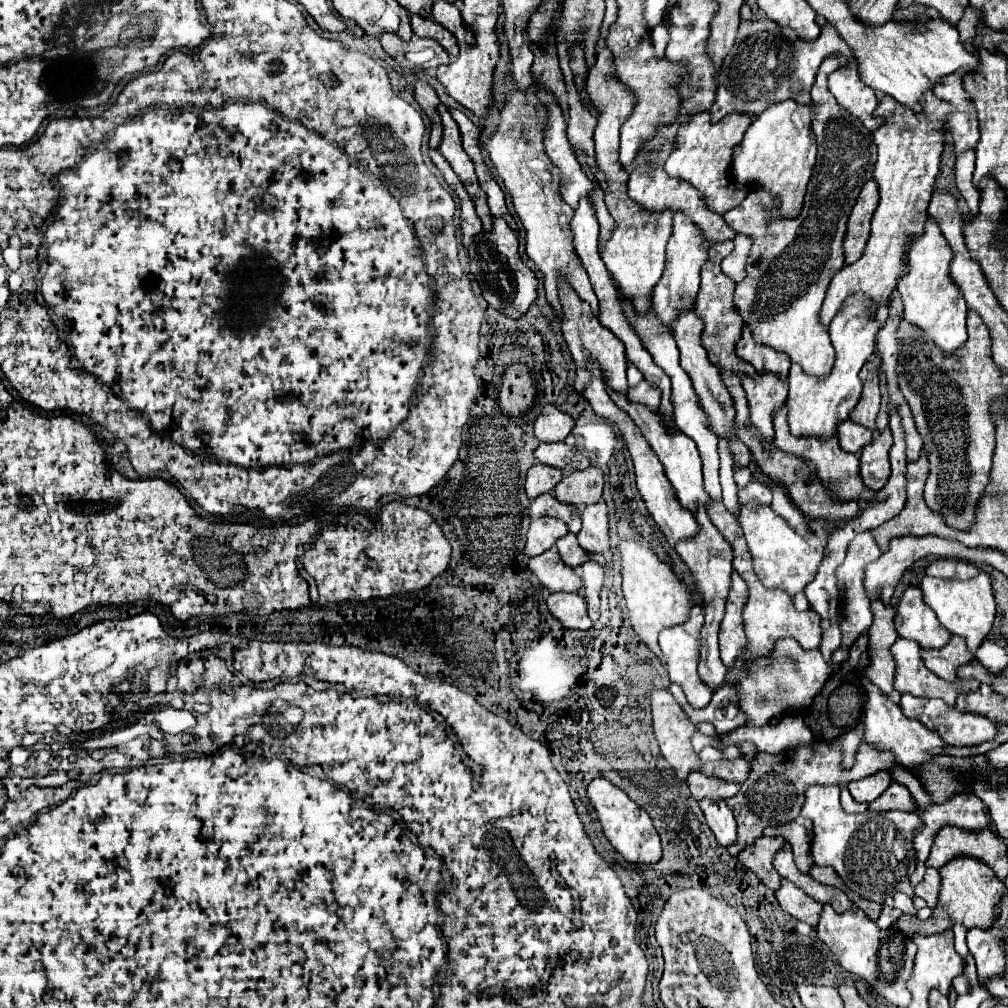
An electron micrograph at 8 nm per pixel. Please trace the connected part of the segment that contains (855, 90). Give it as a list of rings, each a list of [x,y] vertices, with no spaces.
[[[855,65],[837,69],[831,73],[831,93],[837,99],[837,103],[847,109],[851,115],[855,115],[869,131],[875,131],[883,117],[875,117],[873,111],[877,107],[877,97],[873,89],[869,89],[857,73]]]

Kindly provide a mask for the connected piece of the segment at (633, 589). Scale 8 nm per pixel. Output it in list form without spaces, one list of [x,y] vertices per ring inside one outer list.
[[[621,539],[619,541],[619,551],[621,551],[621,575],[623,575],[623,597],[627,601],[627,609],[629,609],[629,615],[631,615],[631,623],[633,623],[633,629],[639,633],[639,637],[647,643],[647,647],[659,657],[661,657],[661,651],[659,651],[659,645],[657,645],[657,635],[661,629],[665,627],[673,627],[681,621],[685,621],[689,609],[691,609],[691,595],[689,591],[685,589],[685,585],[681,585],[681,581],[675,577],[675,573],[671,571],[671,567],[663,561],[659,561],[659,557],[651,551],[651,549],[645,549],[639,541],[633,541],[633,539]]]

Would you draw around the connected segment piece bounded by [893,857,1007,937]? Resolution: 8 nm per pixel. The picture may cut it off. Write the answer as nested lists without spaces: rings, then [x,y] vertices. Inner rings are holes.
[[[957,857],[951,863],[947,863],[941,871],[941,897],[937,903],[937,909],[933,909],[933,915],[927,921],[921,921],[913,915],[903,915],[897,925],[893,925],[895,929],[903,931],[905,935],[935,935],[935,933],[943,933],[947,929],[953,929],[957,923],[961,923],[965,929],[991,929],[997,921],[997,907],[1001,903],[1001,897],[1007,893],[1007,887],[1003,881],[997,881],[997,877],[993,877],[993,871],[971,857]]]

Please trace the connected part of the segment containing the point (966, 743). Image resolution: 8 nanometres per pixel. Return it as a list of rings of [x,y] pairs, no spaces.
[[[903,695],[899,707],[901,707],[901,711],[907,717],[917,719],[927,729],[939,733],[939,737],[947,745],[955,745],[955,747],[975,747],[975,745],[981,745],[981,743],[997,737],[997,725],[993,721],[989,721],[985,717],[971,715],[971,713],[961,713],[955,707],[945,705],[945,701],[941,701],[941,699],[919,699],[919,697],[913,697],[913,695]]]

